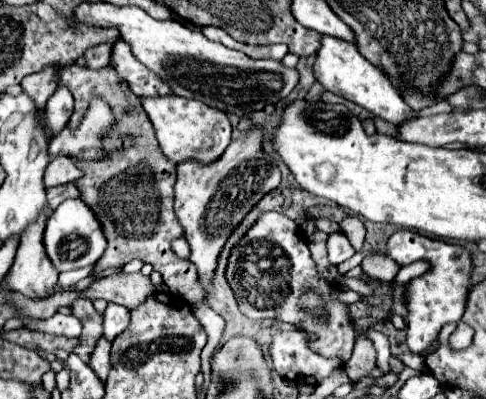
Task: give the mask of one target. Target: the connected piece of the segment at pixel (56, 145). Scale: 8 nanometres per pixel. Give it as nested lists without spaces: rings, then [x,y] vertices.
[[[92,99],[90,109],[86,117],[82,119],[80,127],[76,131],[70,131],[68,127],[50,139],[48,155],[74,155],[78,159],[100,159],[100,135],[112,127],[114,117],[110,107],[102,99]]]

